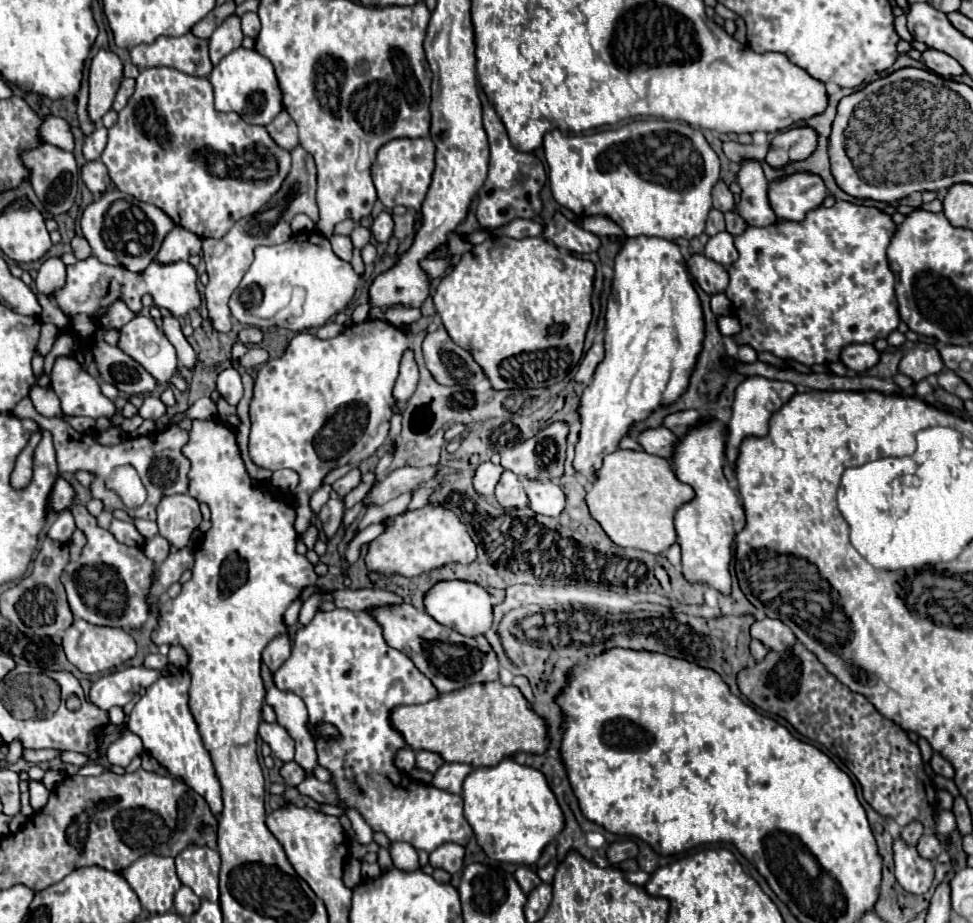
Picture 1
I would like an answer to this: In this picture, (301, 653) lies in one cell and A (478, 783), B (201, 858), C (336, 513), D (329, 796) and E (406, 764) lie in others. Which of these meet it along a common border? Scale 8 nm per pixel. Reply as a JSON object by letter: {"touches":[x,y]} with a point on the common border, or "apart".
{"A":{"touches":[466,818]},"B":"apart","C":"apart","D":{"touches":[335,792]},"E":{"touches":[394,757]}}

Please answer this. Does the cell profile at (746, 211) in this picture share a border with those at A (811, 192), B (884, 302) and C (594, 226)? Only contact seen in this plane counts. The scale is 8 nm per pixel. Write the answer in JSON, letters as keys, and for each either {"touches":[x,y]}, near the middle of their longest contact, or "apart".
{"A":{"touches":[769,201]},"B":{"touches":[762,226]},"C":"apart"}

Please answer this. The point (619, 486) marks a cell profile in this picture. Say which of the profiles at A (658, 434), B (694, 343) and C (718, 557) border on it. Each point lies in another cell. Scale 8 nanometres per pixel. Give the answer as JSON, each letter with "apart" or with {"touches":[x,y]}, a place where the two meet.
{"A":{"touches":[656,454]},"B":{"touches":[601,465]},"C":{"touches":[682,504]}}

